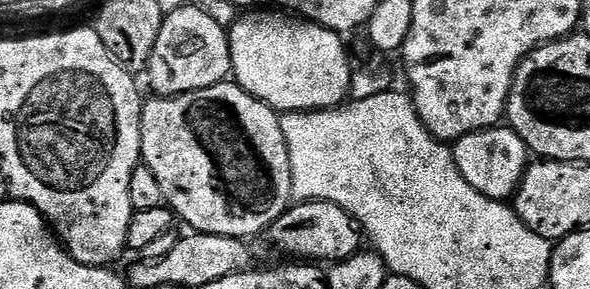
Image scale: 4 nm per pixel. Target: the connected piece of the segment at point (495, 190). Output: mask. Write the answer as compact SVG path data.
M496 126L469 134L454 141L453 151L457 170L461 170L465 182L490 200L510 201L527 173L529 149L510 126Z

